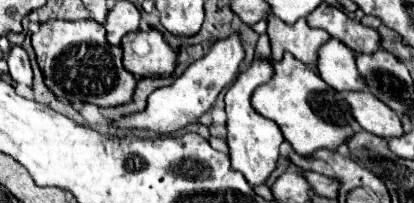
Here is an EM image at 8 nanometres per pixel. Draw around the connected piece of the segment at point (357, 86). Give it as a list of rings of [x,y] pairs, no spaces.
[[[330,38],[330,42],[320,48],[318,70],[322,80],[334,90],[362,92],[366,88],[366,82],[356,68],[354,52],[336,38]]]

